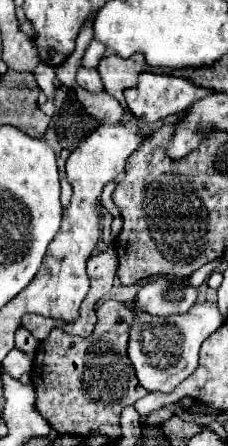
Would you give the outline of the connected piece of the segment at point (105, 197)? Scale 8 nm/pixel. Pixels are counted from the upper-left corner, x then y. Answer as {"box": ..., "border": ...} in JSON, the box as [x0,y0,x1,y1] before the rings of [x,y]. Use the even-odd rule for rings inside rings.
{"box":[101,182,119,216],"border":[[[109,182],[107,186],[105,186],[105,190],[103,190],[103,194],[101,194],[101,202],[103,202],[103,206],[105,206],[105,210],[111,214],[111,216],[119,216],[119,208],[113,204],[113,200],[111,200],[111,196],[113,196],[113,190],[115,190],[115,182]]]}

